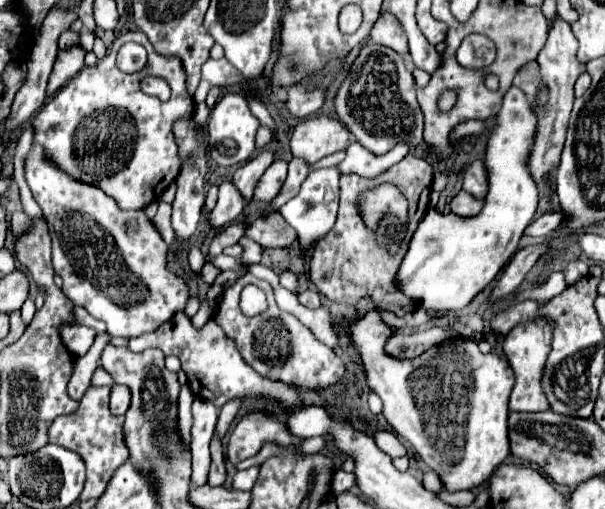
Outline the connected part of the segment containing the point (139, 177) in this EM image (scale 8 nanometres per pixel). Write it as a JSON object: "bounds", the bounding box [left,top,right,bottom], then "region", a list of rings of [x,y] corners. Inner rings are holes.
{"bounds":[32,30,194,210],"region":[[[136,30],[118,36],[110,46],[108,54],[96,66],[82,68],[66,86],[62,86],[54,94],[54,98],[48,104],[42,106],[42,110],[32,120],[34,144],[40,144],[44,158],[70,178],[76,178],[76,182],[98,186],[108,196],[112,196],[122,210],[142,210],[150,202],[156,202],[160,194],[178,176],[182,162],[172,134],[172,124],[178,118],[192,118],[192,114],[194,114],[194,98],[186,90],[186,72],[180,58],[158,54],[150,44],[150,40],[140,30]],[[126,42],[138,42],[148,50],[148,62],[140,72],[126,74],[116,68],[116,52]],[[144,76],[158,76],[166,80],[168,86],[172,88],[172,98],[168,102],[162,102],[156,96],[146,96],[140,90],[140,80]]]}

